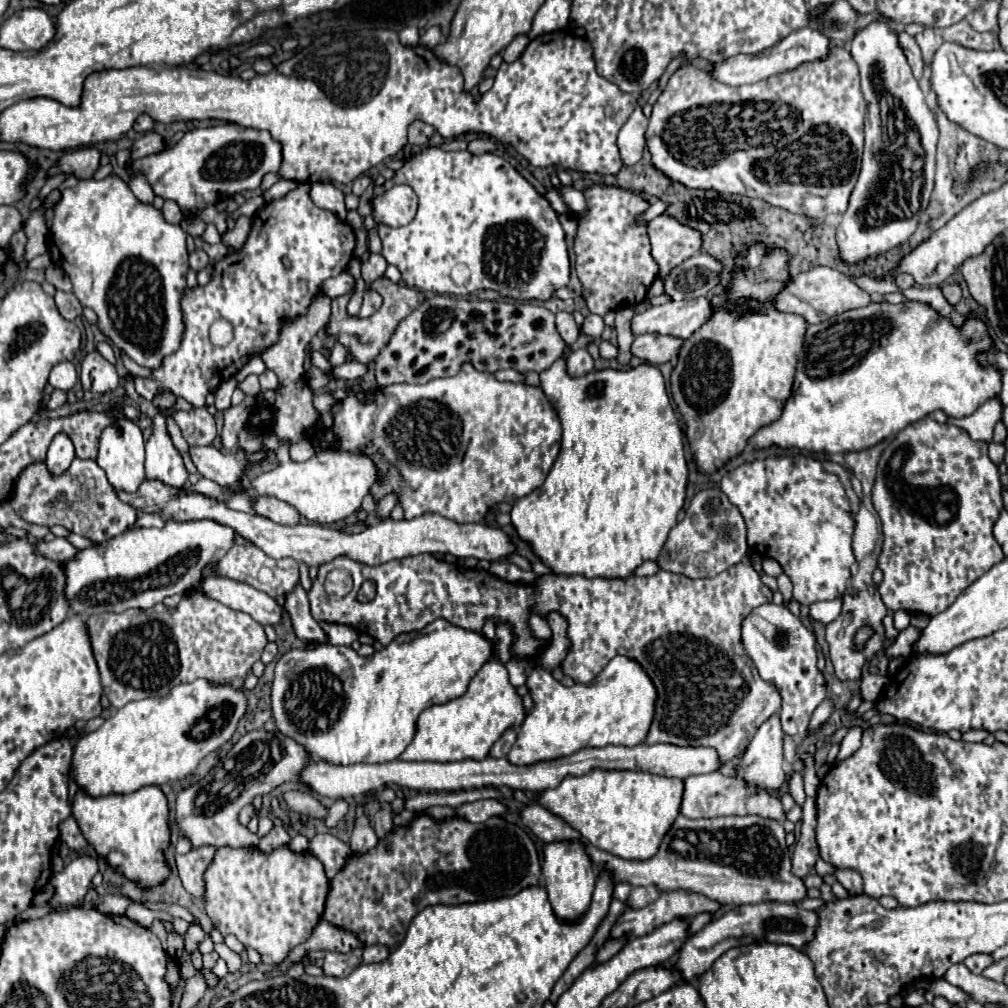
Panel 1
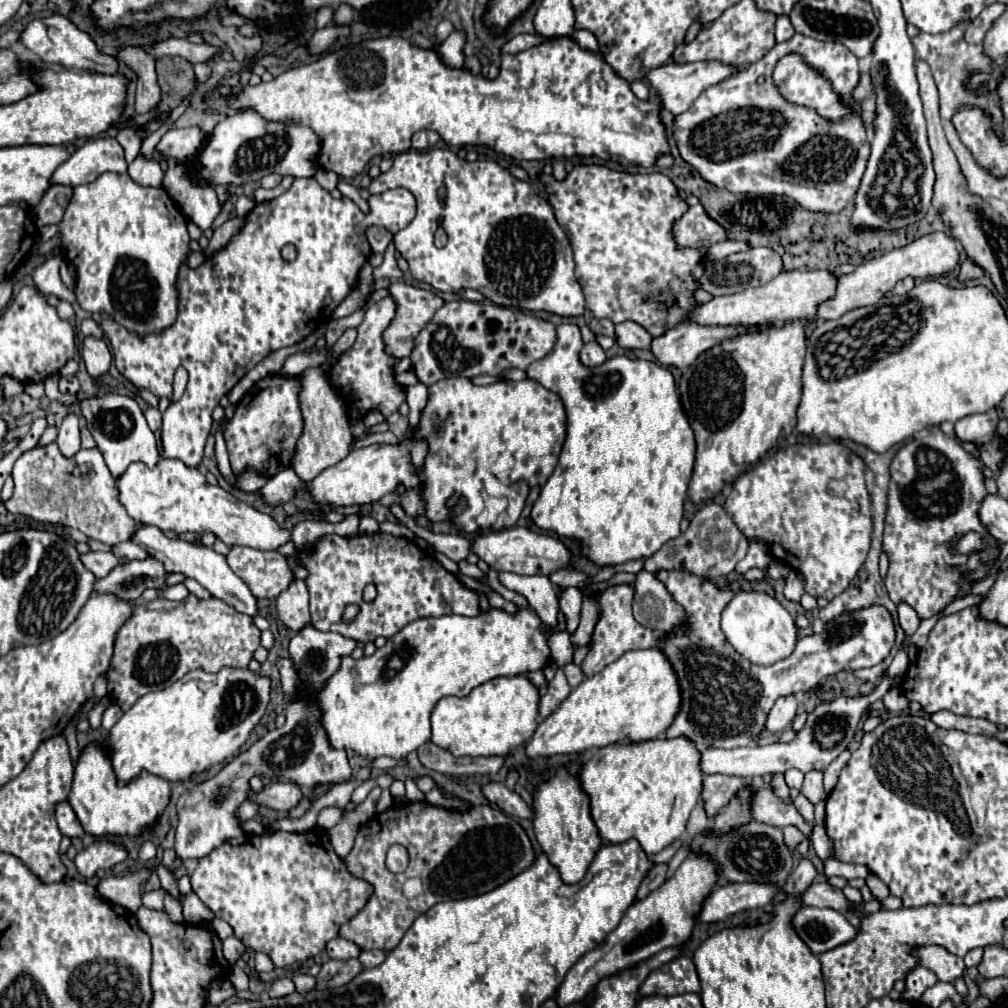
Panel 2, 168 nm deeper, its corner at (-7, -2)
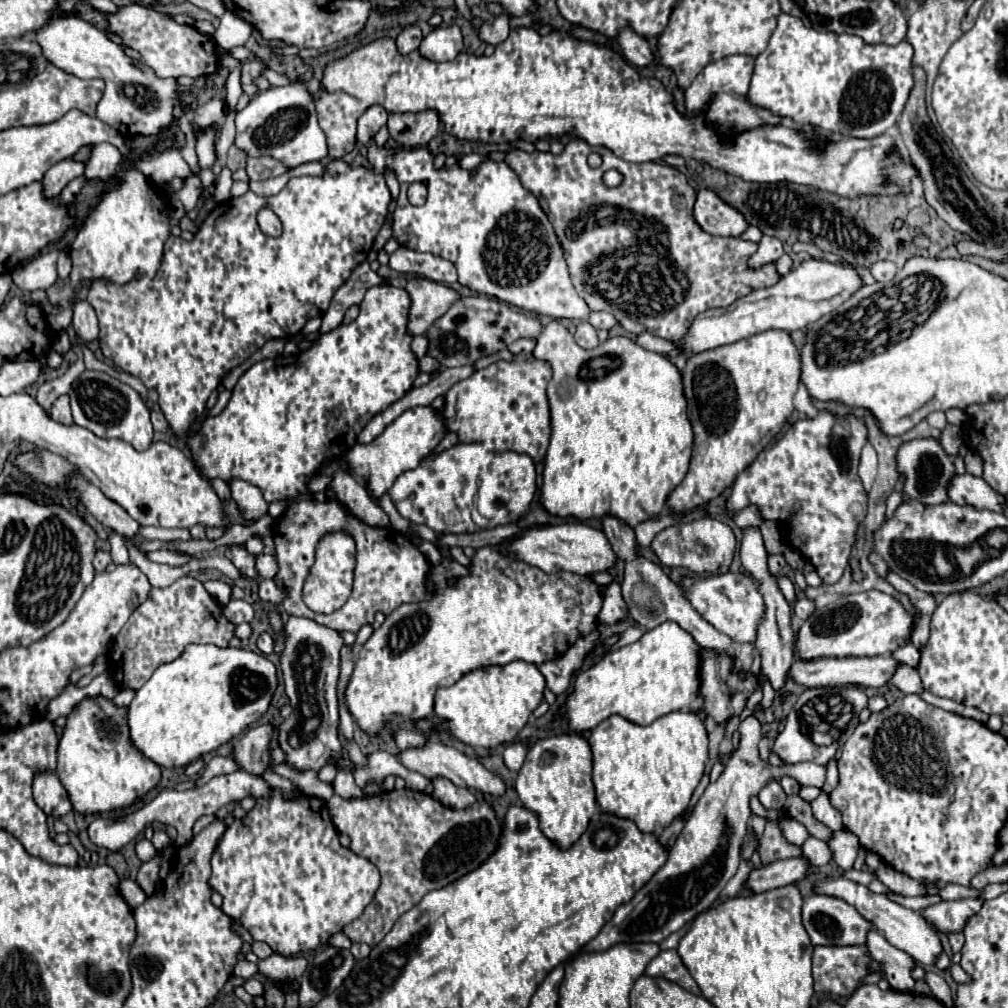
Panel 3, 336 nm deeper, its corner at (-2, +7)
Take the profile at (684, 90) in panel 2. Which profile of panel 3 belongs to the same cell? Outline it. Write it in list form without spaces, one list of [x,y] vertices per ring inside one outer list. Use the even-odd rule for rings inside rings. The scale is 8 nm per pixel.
[[[626,29],[618,35],[616,41],[620,45],[624,59],[628,63],[632,63],[634,67],[650,67],[652,65],[654,55],[652,55],[652,49],[646,39],[642,39],[640,35],[634,35],[634,31]]]

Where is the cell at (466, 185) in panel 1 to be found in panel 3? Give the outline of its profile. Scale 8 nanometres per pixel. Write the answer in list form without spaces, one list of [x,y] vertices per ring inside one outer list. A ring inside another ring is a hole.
[[[370,143],[370,165],[374,173],[384,175],[386,169],[396,173],[400,183],[400,197],[394,211],[394,239],[404,245],[406,249],[424,251],[448,259],[458,269],[458,279],[470,291],[498,297],[504,303],[516,305],[520,309],[528,309],[540,315],[550,315],[556,319],[588,319],[588,305],[578,295],[572,285],[568,265],[564,261],[562,245],[554,233],[552,223],[548,221],[546,213],[540,207],[540,201],[522,187],[518,175],[508,167],[506,161],[486,161],[478,167],[476,175],[472,171],[462,169],[458,163],[450,169],[434,169],[434,155],[426,147],[414,149],[393,149],[390,147],[376,147]],[[420,181],[428,187],[428,199],[422,207],[412,207],[406,199],[406,191],[410,183]]]

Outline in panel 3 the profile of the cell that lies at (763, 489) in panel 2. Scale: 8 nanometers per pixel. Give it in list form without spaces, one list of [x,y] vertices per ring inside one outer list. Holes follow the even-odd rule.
[[[818,413],[818,417],[814,419],[796,421],[774,447],[762,451],[756,461],[736,477],[736,481],[732,483],[732,493],[724,503],[726,515],[734,519],[736,511],[754,503],[762,519],[774,519],[786,527],[786,543],[802,551],[802,555],[814,565],[816,573],[826,585],[836,583],[848,565],[856,529],[866,517],[868,497],[856,473],[864,443],[866,427],[852,415],[848,423],[830,413]]]

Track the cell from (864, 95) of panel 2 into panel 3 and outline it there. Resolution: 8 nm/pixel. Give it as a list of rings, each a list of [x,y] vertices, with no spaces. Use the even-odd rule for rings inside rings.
[[[780,13],[778,25],[770,37],[766,51],[756,57],[754,75],[748,91],[750,103],[770,109],[776,115],[794,119],[798,125],[812,125],[826,133],[842,133],[844,137],[878,137],[898,121],[912,87],[912,47],[902,41],[896,47],[868,45],[856,35],[830,35],[804,27],[800,19]]]

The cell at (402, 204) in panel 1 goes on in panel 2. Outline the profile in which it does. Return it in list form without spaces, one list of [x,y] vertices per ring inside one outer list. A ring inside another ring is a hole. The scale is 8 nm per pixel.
[[[297,178],[279,198],[255,204],[255,208],[245,216],[241,230],[227,242],[225,248],[215,252],[211,260],[205,260],[197,268],[181,264],[175,282],[177,320],[171,324],[171,328],[165,328],[159,334],[135,336],[135,332],[127,332],[127,328],[111,320],[111,316],[101,314],[101,328],[105,338],[111,342],[115,366],[131,384],[143,386],[153,394],[173,394],[171,382],[175,370],[183,366],[189,372],[189,382],[183,396],[177,402],[171,402],[163,412],[161,440],[165,458],[177,458],[187,466],[197,466],[203,458],[203,446],[211,432],[211,412],[219,400],[239,382],[239,378],[247,374],[247,370],[255,368],[259,360],[279,348],[305,340],[319,326],[325,326],[331,320],[333,310],[343,302],[345,296],[351,294],[361,266],[373,254],[365,236],[367,228],[381,226],[395,234],[415,218],[415,198],[405,188],[371,194],[367,204],[369,214],[361,212],[359,206],[347,196],[333,198],[319,186],[315,178]],[[289,242],[295,242],[297,248],[297,260],[293,262],[285,262],[281,258],[281,248]]]

